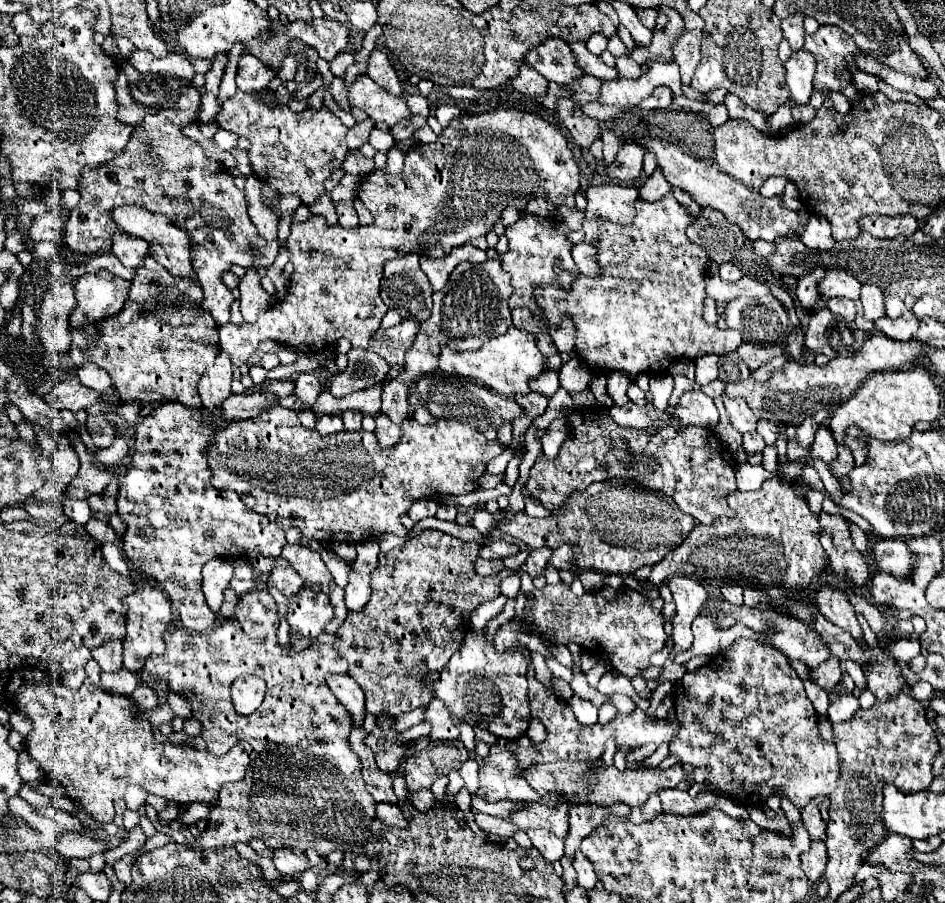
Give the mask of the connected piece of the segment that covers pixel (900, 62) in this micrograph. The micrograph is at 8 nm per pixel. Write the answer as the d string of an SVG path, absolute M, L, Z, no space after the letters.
M900 34L900 52L890 54L890 56L878 56L878 54L870 54L870 56L876 58L876 60L880 60L882 64L888 64L890 68L894 68L898 72L910 74L912 78L920 78L920 80L926 80L928 78L926 68L922 66L920 58L908 46L908 38L902 36L902 34Z

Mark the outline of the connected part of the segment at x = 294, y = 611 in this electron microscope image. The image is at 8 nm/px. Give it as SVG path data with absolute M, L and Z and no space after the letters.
M304 588L290 598L290 610L286 616L290 624L290 636L314 640L318 634L322 634L332 616L330 598L324 592Z

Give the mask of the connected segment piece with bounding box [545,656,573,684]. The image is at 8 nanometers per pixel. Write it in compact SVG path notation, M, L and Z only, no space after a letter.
M553 656L545 658L547 667L559 679L567 682L568 684L572 681L572 671L567 667L561 665Z

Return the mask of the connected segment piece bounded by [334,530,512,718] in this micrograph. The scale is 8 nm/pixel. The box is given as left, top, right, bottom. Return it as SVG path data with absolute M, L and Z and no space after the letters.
M424 530L406 544L378 556L378 566L372 572L372 596L368 604L360 612L348 614L346 622L336 632L338 640L334 642L334 650L348 662L348 676L352 676L366 694L366 710L376 718L382 712L398 716L428 706L434 696L430 690L422 690L422 678L428 672L438 672L448 666L450 656L464 640L464 632L468 632L470 614L480 604L500 596L500 582L512 571L504 569L494 576L478 576L474 572L478 550L480 544L476 541L462 542L460 538L438 530Z

